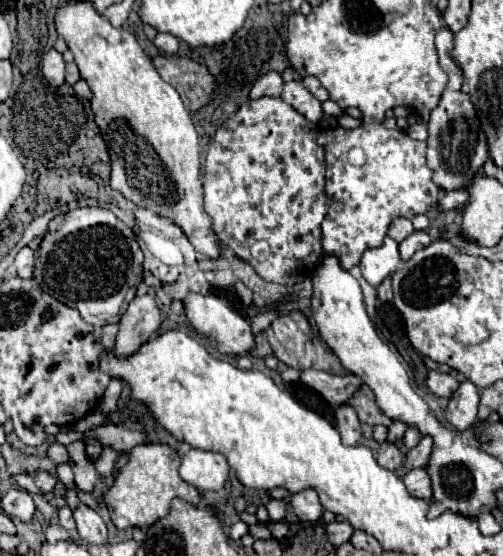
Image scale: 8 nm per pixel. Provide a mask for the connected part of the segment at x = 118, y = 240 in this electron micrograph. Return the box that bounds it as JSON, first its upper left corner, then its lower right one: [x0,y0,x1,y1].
[33,208,143,324]

